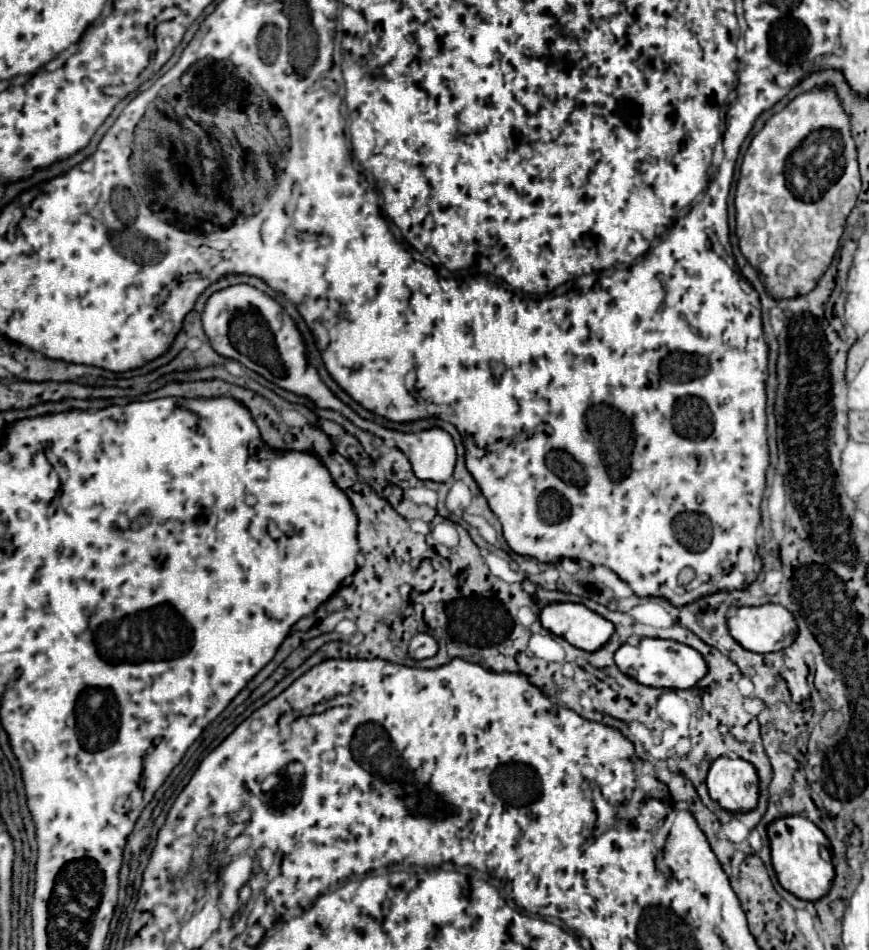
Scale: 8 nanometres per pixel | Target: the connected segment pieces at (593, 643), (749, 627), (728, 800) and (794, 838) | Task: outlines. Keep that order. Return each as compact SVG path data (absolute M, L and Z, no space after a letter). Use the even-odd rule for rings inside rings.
M548 604L540 612L542 626L556 636L562 636L572 646L596 652L600 650L612 636L614 624L592 612L584 604Z
M764 604L756 608L738 608L738 614L728 620L730 634L736 642L740 642L746 650L766 654L766 652L776 652L788 648L798 634L798 626L794 616L780 604Z
M720 756L708 772L708 792L728 812L750 812L758 804L760 780L756 768L742 758Z
M786 816L770 824L768 836L770 836L772 864L782 888L786 888L796 898L802 900L818 900L830 892L834 880L834 866L822 856L822 852L830 854L832 846L826 834L816 824L812 824L804 816Z

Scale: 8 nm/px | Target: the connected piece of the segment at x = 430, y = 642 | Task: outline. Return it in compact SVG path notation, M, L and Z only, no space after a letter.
M418 632L418 634L410 640L408 654L410 654L414 660L432 658L436 652L438 652L438 642L436 642L432 636L424 634L424 632Z

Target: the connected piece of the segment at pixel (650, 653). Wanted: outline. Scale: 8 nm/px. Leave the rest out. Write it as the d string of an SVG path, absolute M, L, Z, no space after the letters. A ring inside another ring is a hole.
M642 638L636 646L630 646L630 644L620 646L616 652L616 666L626 676L634 678L644 686L670 688L670 690L692 688L700 678L708 674L706 660L698 650L674 640L656 640L656 638Z

